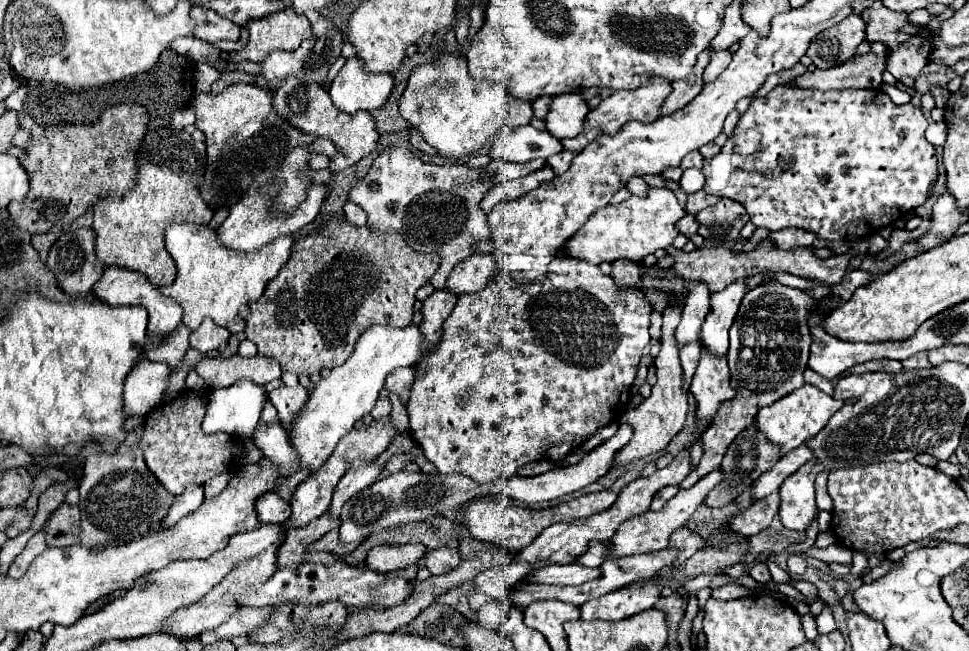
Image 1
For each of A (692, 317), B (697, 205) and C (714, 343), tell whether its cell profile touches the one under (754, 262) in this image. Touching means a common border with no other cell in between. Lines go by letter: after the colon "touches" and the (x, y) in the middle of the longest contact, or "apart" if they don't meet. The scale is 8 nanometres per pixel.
A: touches (699, 280)
B: apart
C: touches (728, 284)

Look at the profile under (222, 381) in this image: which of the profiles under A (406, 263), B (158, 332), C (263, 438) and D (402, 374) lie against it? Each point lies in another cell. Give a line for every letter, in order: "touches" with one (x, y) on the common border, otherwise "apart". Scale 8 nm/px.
A: touches (273, 358)
B: apart
C: apart
D: apart

